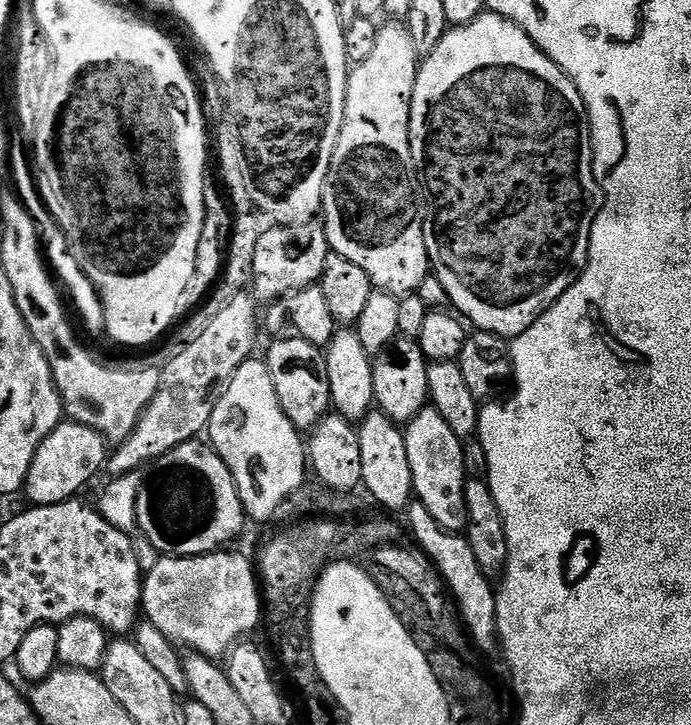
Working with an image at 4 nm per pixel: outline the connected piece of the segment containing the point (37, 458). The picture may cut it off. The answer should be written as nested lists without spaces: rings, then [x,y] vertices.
[[[62,422],[38,446],[34,454],[34,462],[30,462],[30,474],[26,485],[26,493],[33,505],[57,504],[63,500],[71,500],[96,476],[96,471],[106,464],[106,441],[90,426]]]

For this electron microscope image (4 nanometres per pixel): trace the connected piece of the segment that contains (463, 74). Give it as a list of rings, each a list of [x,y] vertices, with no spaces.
[[[486,10],[474,22],[449,27],[434,54],[423,57],[414,82],[408,129],[410,150],[418,173],[418,188],[422,193],[428,262],[438,282],[446,286],[449,305],[469,325],[472,323],[473,329],[493,332],[495,336],[505,338],[521,336],[530,330],[530,326],[534,326],[534,322],[538,322],[543,312],[558,302],[558,298],[562,298],[562,294],[566,294],[568,287],[580,277],[588,264],[590,234],[602,203],[600,186],[592,169],[592,130],[588,126],[588,111],[574,82],[517,24],[499,16],[497,12]]]

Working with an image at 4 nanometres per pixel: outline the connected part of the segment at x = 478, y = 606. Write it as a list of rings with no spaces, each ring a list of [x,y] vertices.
[[[413,502],[406,509],[408,524],[412,527],[412,536],[421,552],[424,552],[432,564],[440,572],[451,599],[454,601],[458,615],[473,645],[480,648],[496,648],[496,592],[493,581],[478,566],[478,558],[474,558],[474,550],[470,546],[467,535],[448,532],[438,522],[434,522],[430,510],[419,502]]]

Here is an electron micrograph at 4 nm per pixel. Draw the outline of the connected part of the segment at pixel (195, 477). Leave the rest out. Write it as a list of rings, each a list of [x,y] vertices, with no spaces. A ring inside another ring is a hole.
[[[199,439],[188,440],[185,444],[178,445],[174,450],[170,450],[165,456],[160,456],[158,459],[151,461],[150,467],[147,469],[146,475],[140,481],[140,489],[136,495],[136,527],[139,535],[144,535],[146,539],[152,543],[152,548],[156,554],[169,556],[205,556],[207,552],[214,552],[223,549],[240,531],[244,528],[244,520],[246,521],[246,513],[244,511],[244,503],[240,501],[240,495],[236,489],[234,478],[230,474],[230,470],[226,466],[226,462],[222,462],[220,455],[216,453],[216,449],[211,443],[203,442],[200,444]]]

